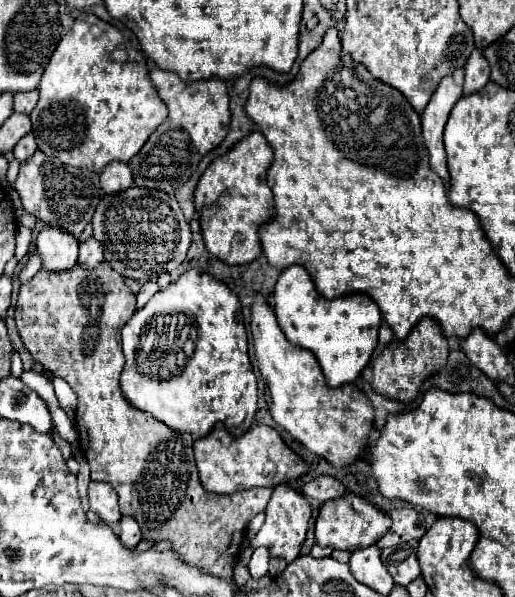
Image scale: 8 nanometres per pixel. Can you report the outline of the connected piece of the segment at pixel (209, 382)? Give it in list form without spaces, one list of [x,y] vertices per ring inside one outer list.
[[[190,268],[188,272],[184,272],[166,290],[156,292],[146,302],[146,306],[138,308],[134,312],[134,316],[124,324],[124,328],[122,328],[122,350],[124,350],[126,364],[124,364],[124,370],[122,370],[122,376],[120,376],[120,388],[124,392],[124,396],[126,396],[126,400],[134,408],[140,408],[140,410],[152,414],[154,418],[158,418],[166,426],[170,426],[170,428],[174,428],[178,432],[188,432],[194,438],[206,436],[216,422],[224,422],[226,428],[228,428],[228,432],[234,434],[234,436],[242,436],[252,426],[256,415],[256,376],[254,376],[250,360],[248,360],[248,334],[246,334],[244,320],[240,316],[240,300],[238,300],[238,296],[224,282],[220,282],[220,280],[216,280],[216,278],[212,278],[206,272],[196,270],[196,268]]]

